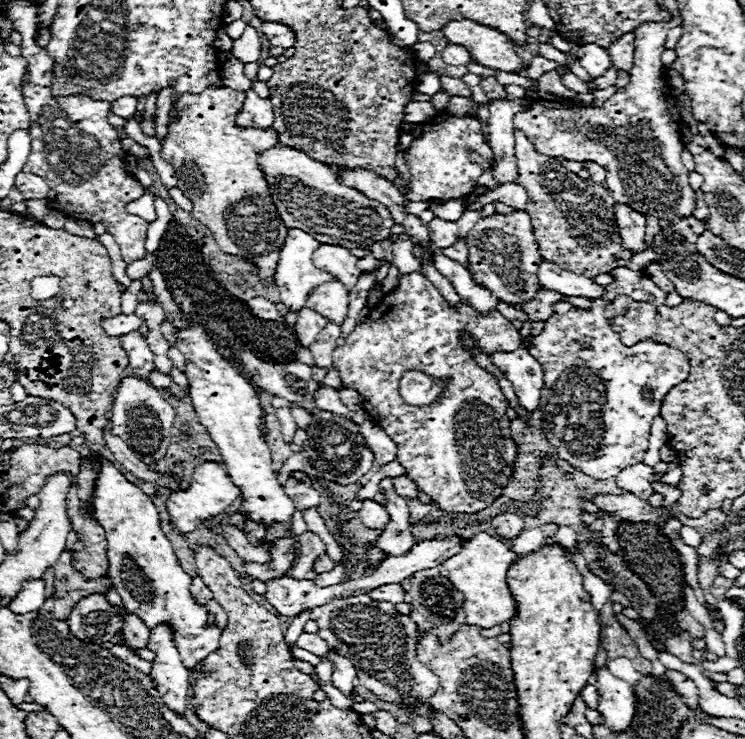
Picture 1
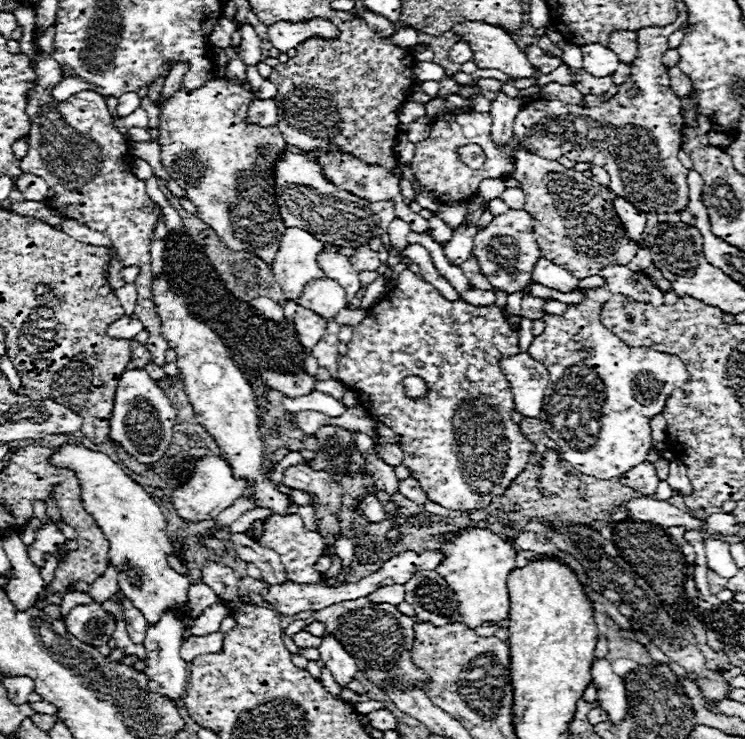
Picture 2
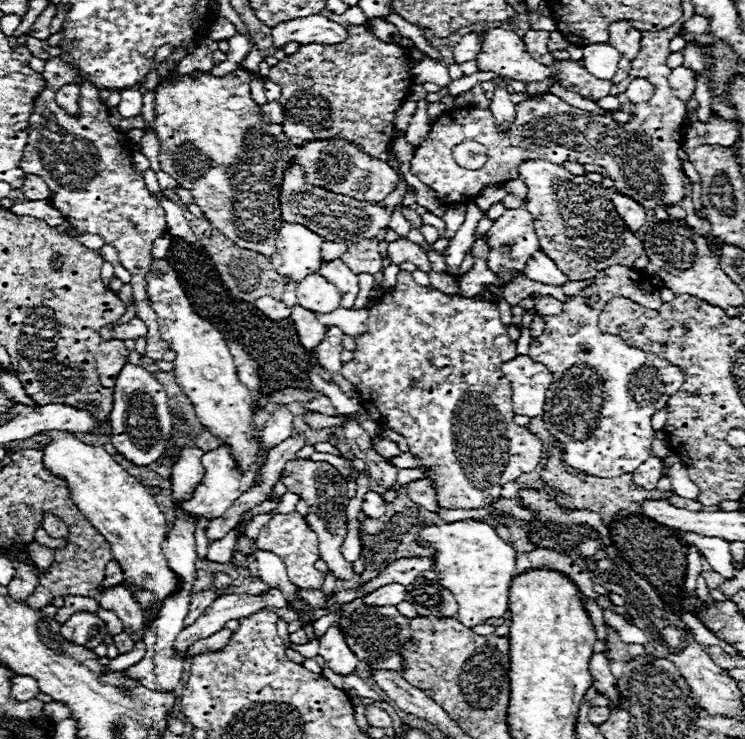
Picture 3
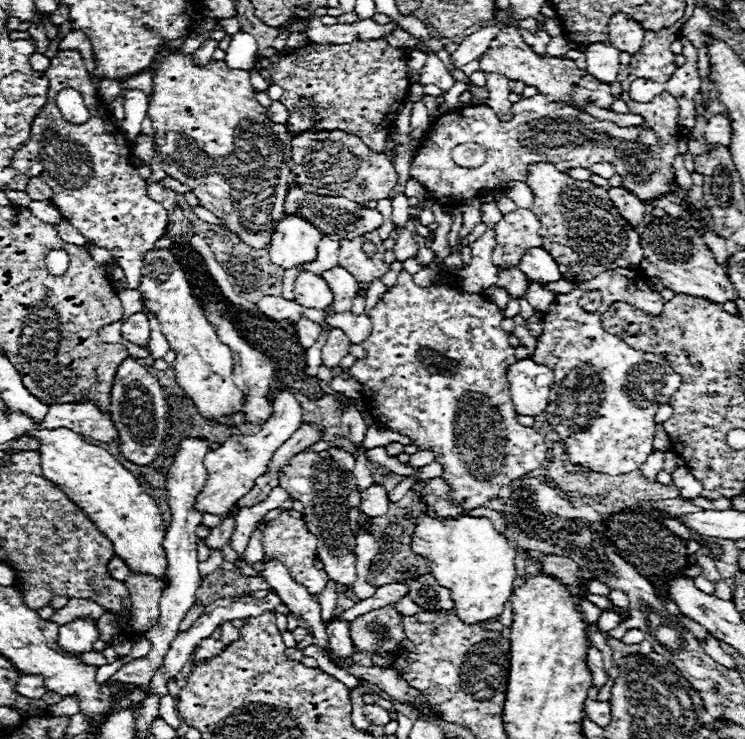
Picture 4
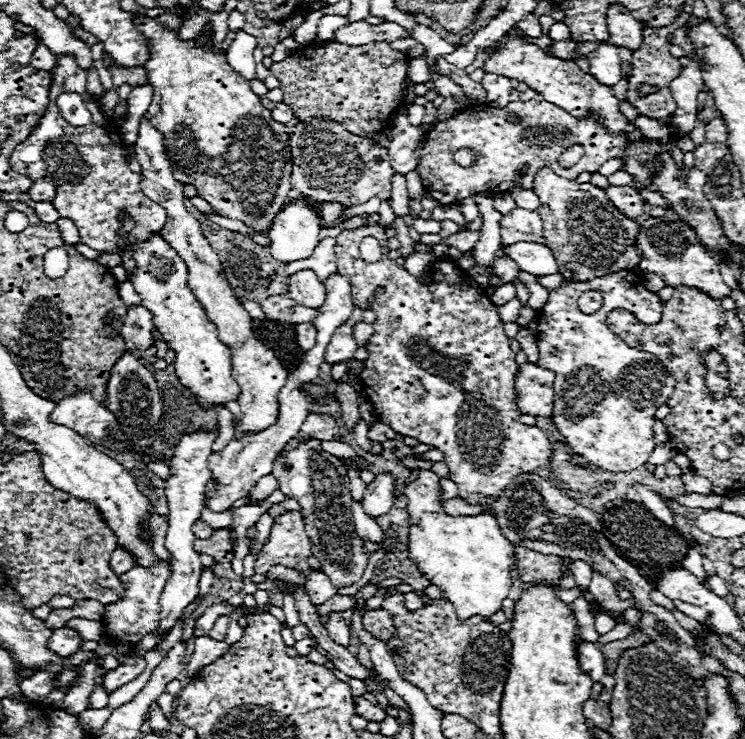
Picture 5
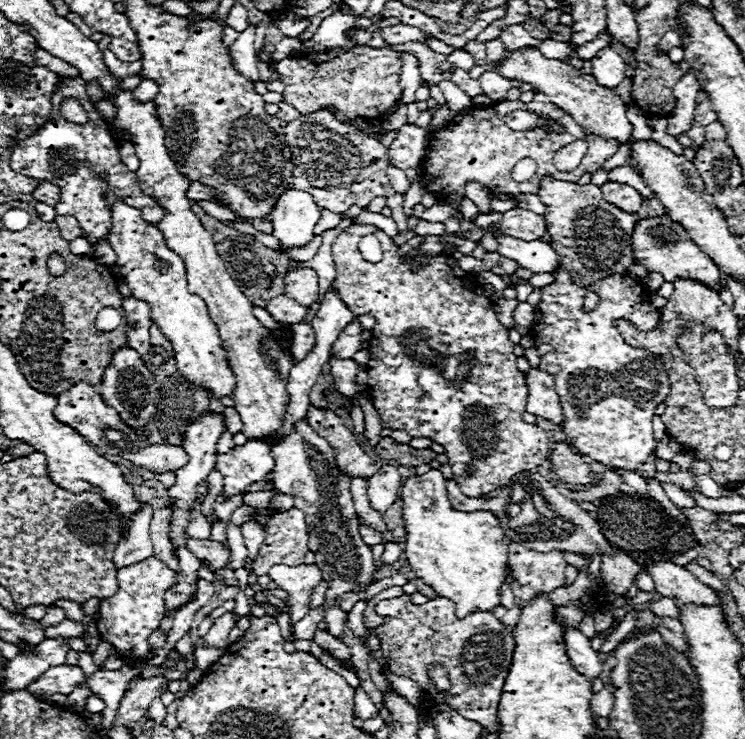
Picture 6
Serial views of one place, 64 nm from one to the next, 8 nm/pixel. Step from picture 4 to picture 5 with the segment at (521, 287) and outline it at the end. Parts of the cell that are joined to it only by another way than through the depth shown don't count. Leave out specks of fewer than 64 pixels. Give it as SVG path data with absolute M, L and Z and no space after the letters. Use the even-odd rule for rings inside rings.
M494 258L492 268L494 268L494 274L496 274L504 284L514 284L514 282L518 280L520 268L518 268L516 262L510 260L510 258Z

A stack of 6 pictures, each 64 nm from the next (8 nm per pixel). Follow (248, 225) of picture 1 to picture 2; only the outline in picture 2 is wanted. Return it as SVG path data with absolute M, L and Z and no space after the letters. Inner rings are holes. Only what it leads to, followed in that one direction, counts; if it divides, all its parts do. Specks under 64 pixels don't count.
M208 80L198 90L180 88L170 100L160 108L160 160L164 170L186 190L188 200L196 204L196 218L204 220L220 238L222 244L234 250L252 252L260 256L268 266L272 266L276 250L280 248L280 238L284 236L284 222L278 212L274 196L274 158L286 150L286 142L276 126L260 128L256 124L246 124L246 112L252 92L240 84L230 84L226 80Z

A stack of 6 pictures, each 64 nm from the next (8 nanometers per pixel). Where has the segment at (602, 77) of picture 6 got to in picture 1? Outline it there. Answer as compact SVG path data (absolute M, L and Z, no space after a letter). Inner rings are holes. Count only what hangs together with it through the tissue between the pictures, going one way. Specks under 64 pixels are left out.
M584 44L584 46L580 46L578 48L578 60L580 60L580 66L592 78L602 76L612 66L612 60L610 60L606 48L600 48L598 44Z

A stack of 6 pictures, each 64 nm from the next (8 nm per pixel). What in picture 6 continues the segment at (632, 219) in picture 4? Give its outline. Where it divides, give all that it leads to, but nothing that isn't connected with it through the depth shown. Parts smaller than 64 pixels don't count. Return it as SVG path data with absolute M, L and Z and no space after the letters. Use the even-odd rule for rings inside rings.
M606 182L602 186L602 192L604 192L604 200L608 200L610 204L616 204L624 212L638 212L642 206L642 196L632 186Z

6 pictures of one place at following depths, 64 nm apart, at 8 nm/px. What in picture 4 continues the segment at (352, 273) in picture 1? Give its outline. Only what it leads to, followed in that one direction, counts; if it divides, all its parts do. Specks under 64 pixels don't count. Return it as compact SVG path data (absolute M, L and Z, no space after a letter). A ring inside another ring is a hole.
M334 266L332 270L326 270L322 276L334 292L334 302L324 312L348 312L352 308L352 300L358 294L356 278L348 270L338 266Z

